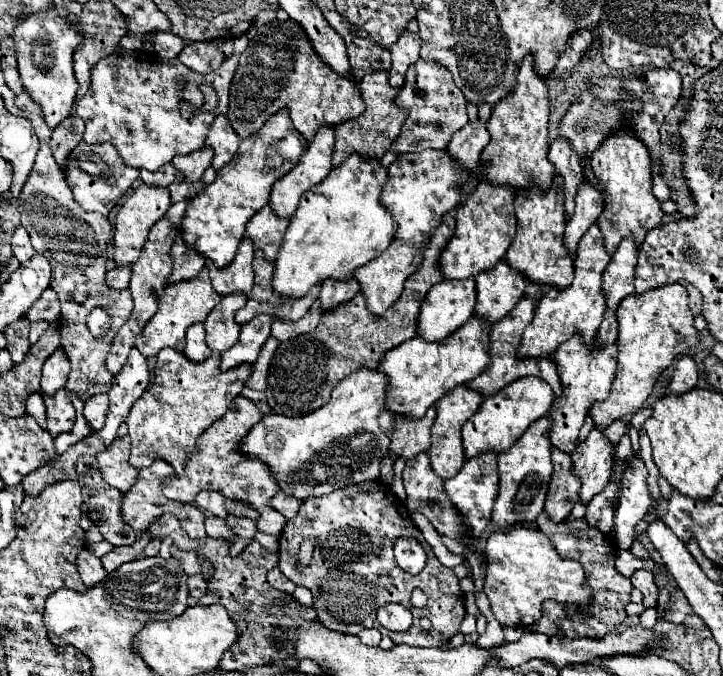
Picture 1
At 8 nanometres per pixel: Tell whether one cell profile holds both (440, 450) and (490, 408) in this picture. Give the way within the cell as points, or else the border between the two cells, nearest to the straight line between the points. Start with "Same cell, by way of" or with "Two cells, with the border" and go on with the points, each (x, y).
Two cells, with the border (466, 458), (462, 440), (462, 428), (467, 419), (470, 419), (471, 415), (477, 412), (484, 398)

